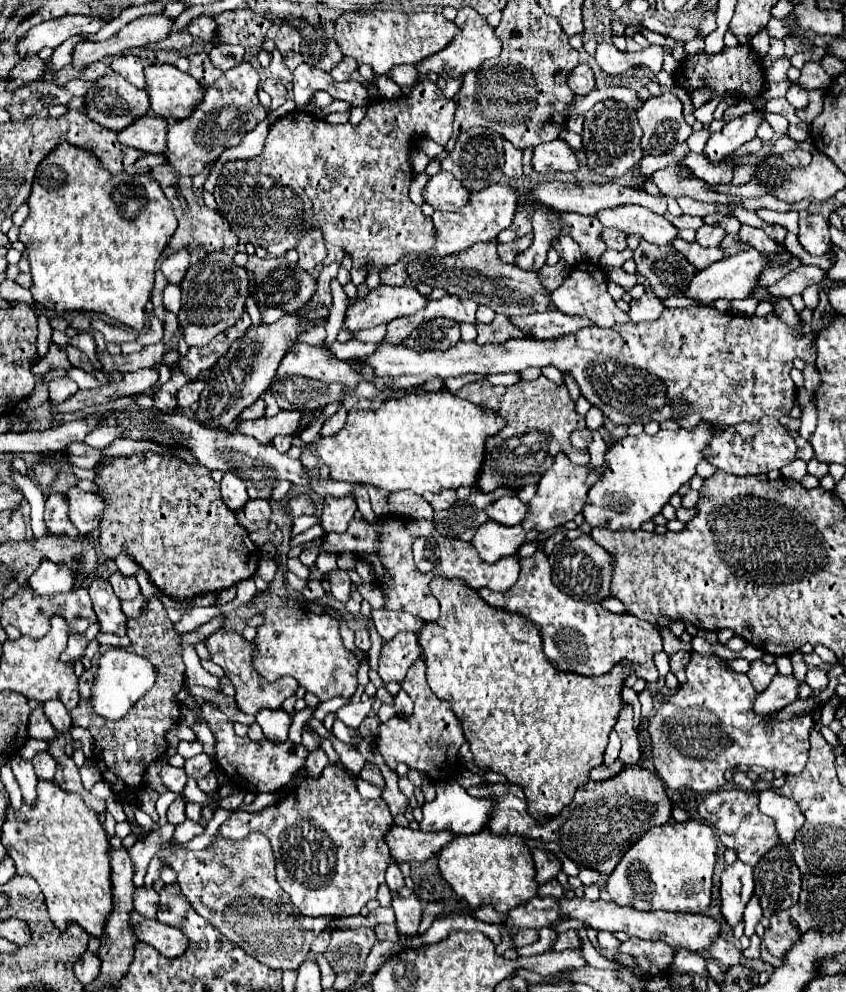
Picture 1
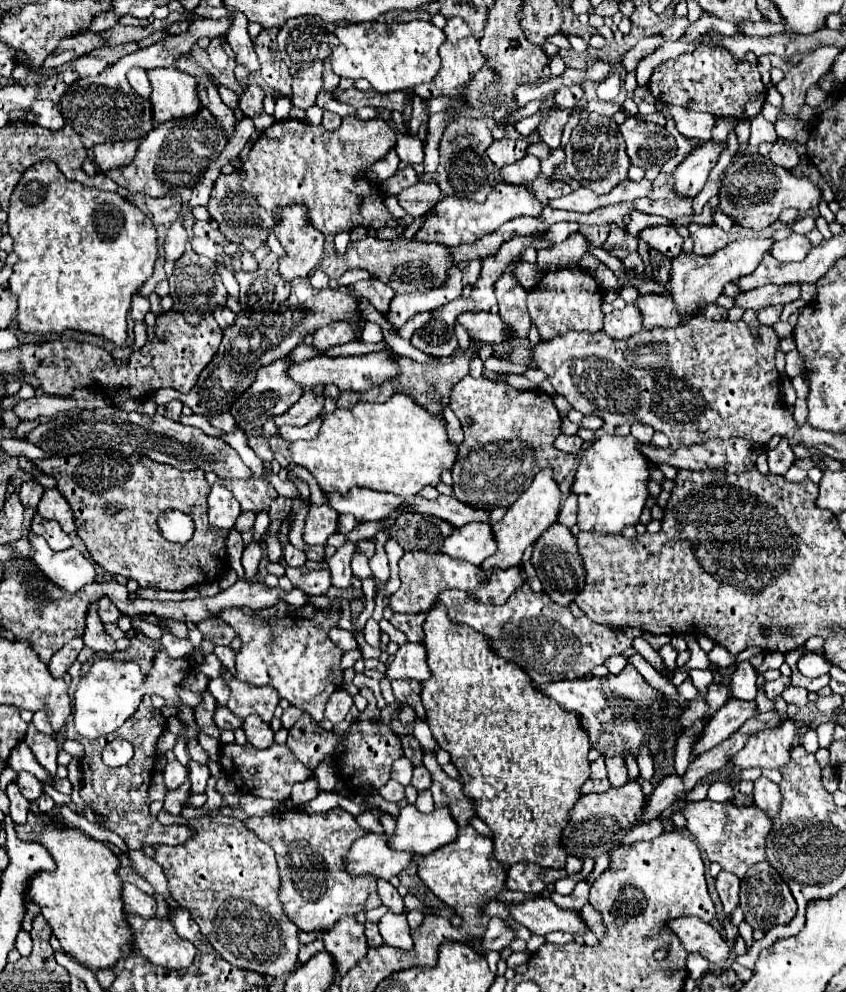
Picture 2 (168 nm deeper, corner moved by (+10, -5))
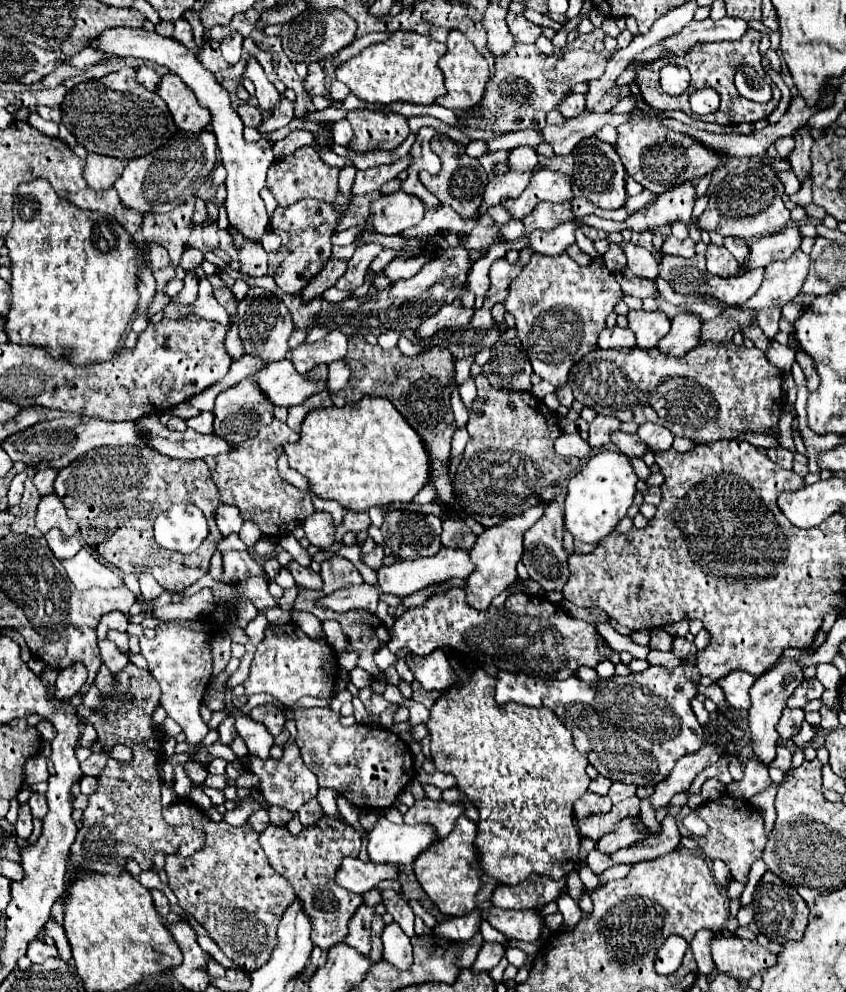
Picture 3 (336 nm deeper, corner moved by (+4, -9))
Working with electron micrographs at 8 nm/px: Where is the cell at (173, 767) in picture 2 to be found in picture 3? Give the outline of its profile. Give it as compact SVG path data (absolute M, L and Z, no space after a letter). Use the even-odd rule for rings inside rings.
M188 760L184 764L184 772L192 780L192 784L202 784L206 780L206 776L208 776L208 770L204 766L200 766L198 762L192 762L192 760Z

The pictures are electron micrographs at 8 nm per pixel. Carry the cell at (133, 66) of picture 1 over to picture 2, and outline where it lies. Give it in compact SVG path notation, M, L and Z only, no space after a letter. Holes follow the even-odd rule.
M132 68L128 72L128 80L132 84L132 88L142 96L142 98L148 98L150 96L150 80L146 76L146 70L142 68Z

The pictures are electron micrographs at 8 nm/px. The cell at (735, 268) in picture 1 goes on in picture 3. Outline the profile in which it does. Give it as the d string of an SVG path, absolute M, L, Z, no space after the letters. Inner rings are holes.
M632 310L628 312L628 326L634 330L640 348L654 348L670 332L670 318L660 310Z

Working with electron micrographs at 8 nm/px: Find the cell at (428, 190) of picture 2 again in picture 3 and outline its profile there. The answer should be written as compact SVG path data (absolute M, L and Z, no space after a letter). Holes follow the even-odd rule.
M402 190L388 196L380 196L372 202L372 224L380 234L400 234L406 228L416 226L424 218L426 206L418 196Z

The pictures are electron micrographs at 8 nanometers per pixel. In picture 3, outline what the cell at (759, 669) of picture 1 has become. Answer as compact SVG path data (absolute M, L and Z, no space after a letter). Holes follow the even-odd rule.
M734 670L728 676L720 678L718 684L724 690L724 696L726 696L726 700L730 702L732 708L748 710L750 708L750 694L748 694L748 690L752 688L754 680L756 678L752 674L742 672L742 670Z

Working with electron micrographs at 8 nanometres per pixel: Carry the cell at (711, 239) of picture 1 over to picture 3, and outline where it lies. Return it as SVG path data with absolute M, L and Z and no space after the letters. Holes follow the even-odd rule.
M708 244L706 250L706 260L708 260L708 268L710 274L728 278L728 276L738 276L738 264L732 258L732 254L726 250L726 246L716 246L716 244Z

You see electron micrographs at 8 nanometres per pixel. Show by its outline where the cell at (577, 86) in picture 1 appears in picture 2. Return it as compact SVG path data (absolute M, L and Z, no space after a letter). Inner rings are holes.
M574 84L574 86L570 86L570 88L558 90L558 94L554 96L554 104L560 106L560 108L566 108L566 110L572 110L582 96L584 96L582 86L580 86L580 84Z

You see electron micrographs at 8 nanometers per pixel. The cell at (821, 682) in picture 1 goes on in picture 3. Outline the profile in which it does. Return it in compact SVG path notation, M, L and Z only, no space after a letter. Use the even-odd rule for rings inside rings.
M786 708L784 710L782 720L778 724L778 734L780 734L782 742L788 742L800 730L800 724L804 722L804 714L806 712L802 708Z

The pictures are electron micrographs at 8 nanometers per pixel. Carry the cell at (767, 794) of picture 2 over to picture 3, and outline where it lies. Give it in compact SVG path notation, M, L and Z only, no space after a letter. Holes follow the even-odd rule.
M750 760L744 766L744 778L740 782L730 782L726 786L726 790L734 798L746 800L746 794L760 794L760 792L768 790L770 784L772 784L772 780L768 776L766 766L762 762L758 762L758 760Z

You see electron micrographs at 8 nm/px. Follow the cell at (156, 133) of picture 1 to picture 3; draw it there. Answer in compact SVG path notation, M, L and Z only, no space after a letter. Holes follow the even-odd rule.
M88 154L84 178L86 178L90 188L106 190L106 188L110 188L116 182L116 178L122 174L124 166L126 166L124 158L112 158L112 156L102 156L102 154Z

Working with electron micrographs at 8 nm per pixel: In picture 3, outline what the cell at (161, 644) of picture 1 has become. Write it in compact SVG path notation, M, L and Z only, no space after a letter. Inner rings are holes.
M128 664L114 678L118 696L101 696L101 705L97 711L86 708L81 703L77 708L77 715L94 726L102 752L108 754L117 744L124 744L132 748L134 762L130 766L120 766L116 764L116 760L108 758L104 770L100 772L98 788L88 798L88 806L82 814L82 828L78 830L76 842L72 844L68 880L78 868L116 876L122 874L126 860L136 860L142 870L150 870L156 852L188 858L204 848L204 830L189 825L178 828L162 820L162 778L158 772L158 764L162 762L164 732L152 720L152 714L160 704L158 682L148 670L142 670L134 664Z

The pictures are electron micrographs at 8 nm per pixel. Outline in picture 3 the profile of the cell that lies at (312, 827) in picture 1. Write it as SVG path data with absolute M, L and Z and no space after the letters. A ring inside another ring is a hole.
M322 816L316 824L304 826L300 834L288 834L286 826L270 824L264 832L260 832L260 844L270 866L292 884L298 900L302 902L302 910L308 914L312 924L312 942L322 950L330 950L334 944L340 944L348 934L348 920L362 906L362 896L338 886L334 882L334 874L344 856L358 856L362 846L360 834L342 818Z

